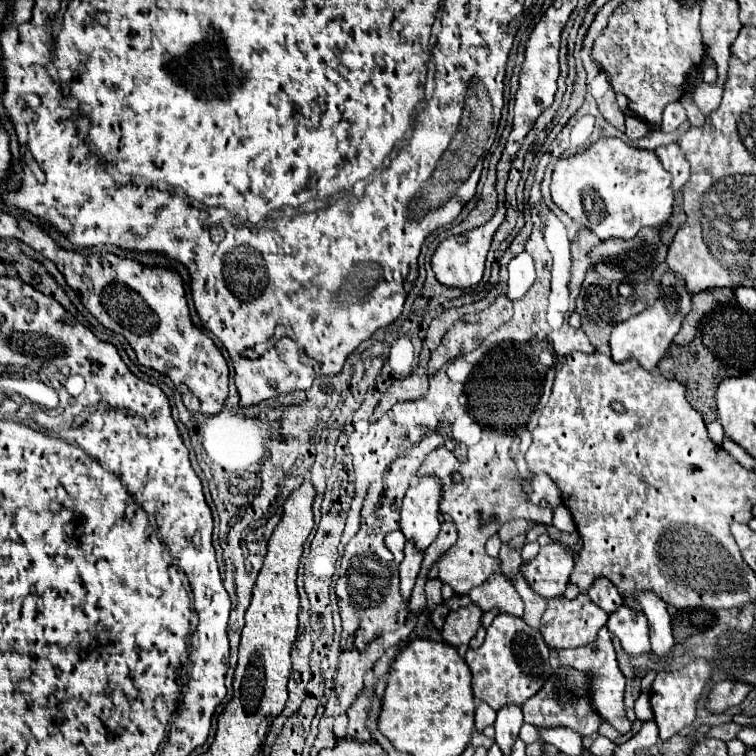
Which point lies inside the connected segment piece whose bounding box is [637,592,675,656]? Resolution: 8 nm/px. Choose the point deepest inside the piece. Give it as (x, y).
(662, 641)

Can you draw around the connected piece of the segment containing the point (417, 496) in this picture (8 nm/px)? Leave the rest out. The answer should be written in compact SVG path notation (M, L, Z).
M425 476L417 480L415 488L409 488L401 506L401 532L407 540L415 544L421 552L439 534L439 500L441 500L441 480L435 476Z

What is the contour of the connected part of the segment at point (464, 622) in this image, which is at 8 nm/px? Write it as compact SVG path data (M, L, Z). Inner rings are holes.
M469 604L465 608L449 612L445 626L441 630L443 640L455 648L467 646L469 640L475 636L477 628L481 626L481 614L483 614L481 608L475 604Z

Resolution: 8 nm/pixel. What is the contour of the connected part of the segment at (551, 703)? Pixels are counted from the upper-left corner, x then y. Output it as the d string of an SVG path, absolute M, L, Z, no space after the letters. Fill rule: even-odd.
M557 668L555 674L547 680L547 684L523 704L523 716L527 724L533 724L537 728L571 728L579 736L591 736L597 732L601 718L595 714L589 702L589 690L587 690L589 678L583 672L577 670L567 670L567 668Z

